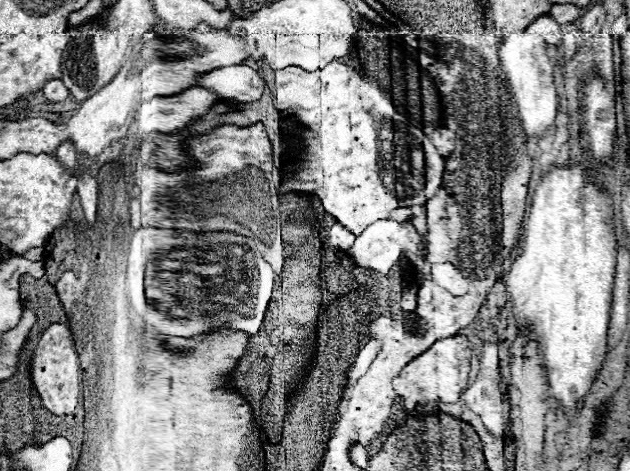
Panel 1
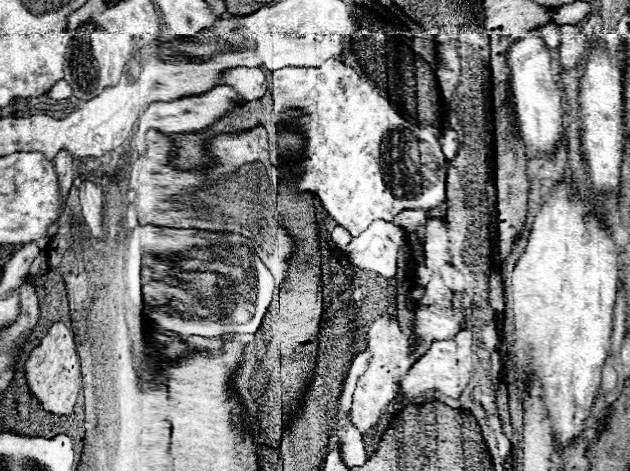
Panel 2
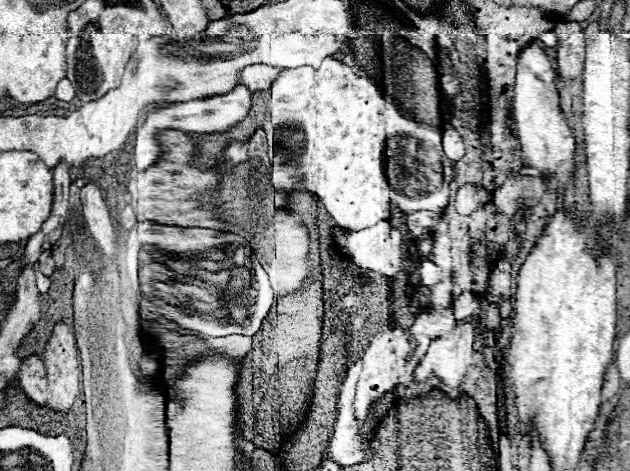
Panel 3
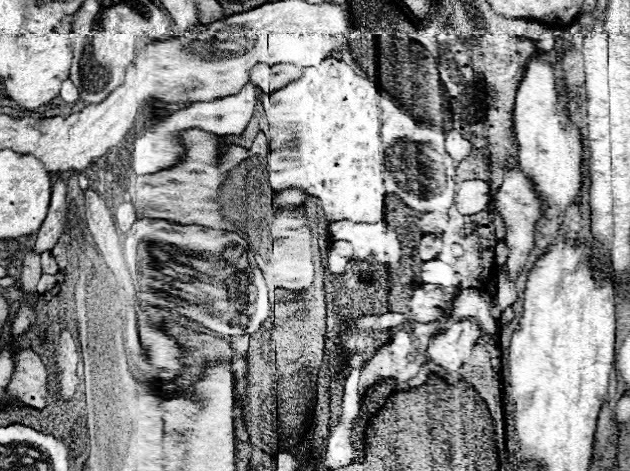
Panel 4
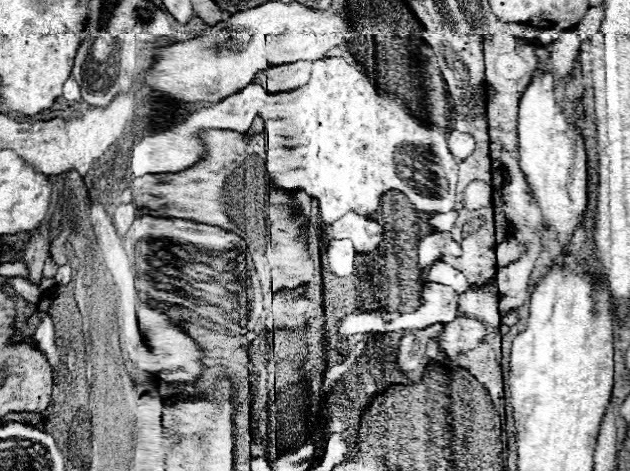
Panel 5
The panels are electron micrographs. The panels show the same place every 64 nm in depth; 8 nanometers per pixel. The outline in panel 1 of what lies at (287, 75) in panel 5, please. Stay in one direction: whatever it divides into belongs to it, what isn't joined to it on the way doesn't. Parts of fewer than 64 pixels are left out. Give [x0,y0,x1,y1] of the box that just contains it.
[198,66,264,102]

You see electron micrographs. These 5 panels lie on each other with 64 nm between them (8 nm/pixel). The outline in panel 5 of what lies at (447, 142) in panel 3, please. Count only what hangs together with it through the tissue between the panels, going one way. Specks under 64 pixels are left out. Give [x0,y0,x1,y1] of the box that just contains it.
[448,130,476,160]

